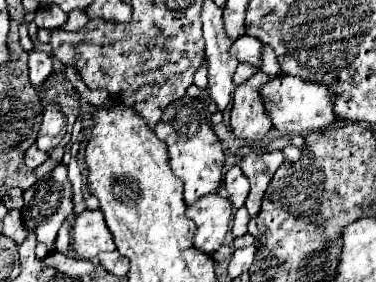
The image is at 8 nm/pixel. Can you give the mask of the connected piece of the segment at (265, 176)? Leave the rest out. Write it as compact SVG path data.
M275 149L275 151L257 151L257 153L249 153L247 157L243 157L243 161L239 163L243 175L249 179L251 183L251 191L247 197L247 211L251 217L255 217L261 211L261 199L263 193L273 177L273 173L279 169L279 165L285 161L283 151Z

